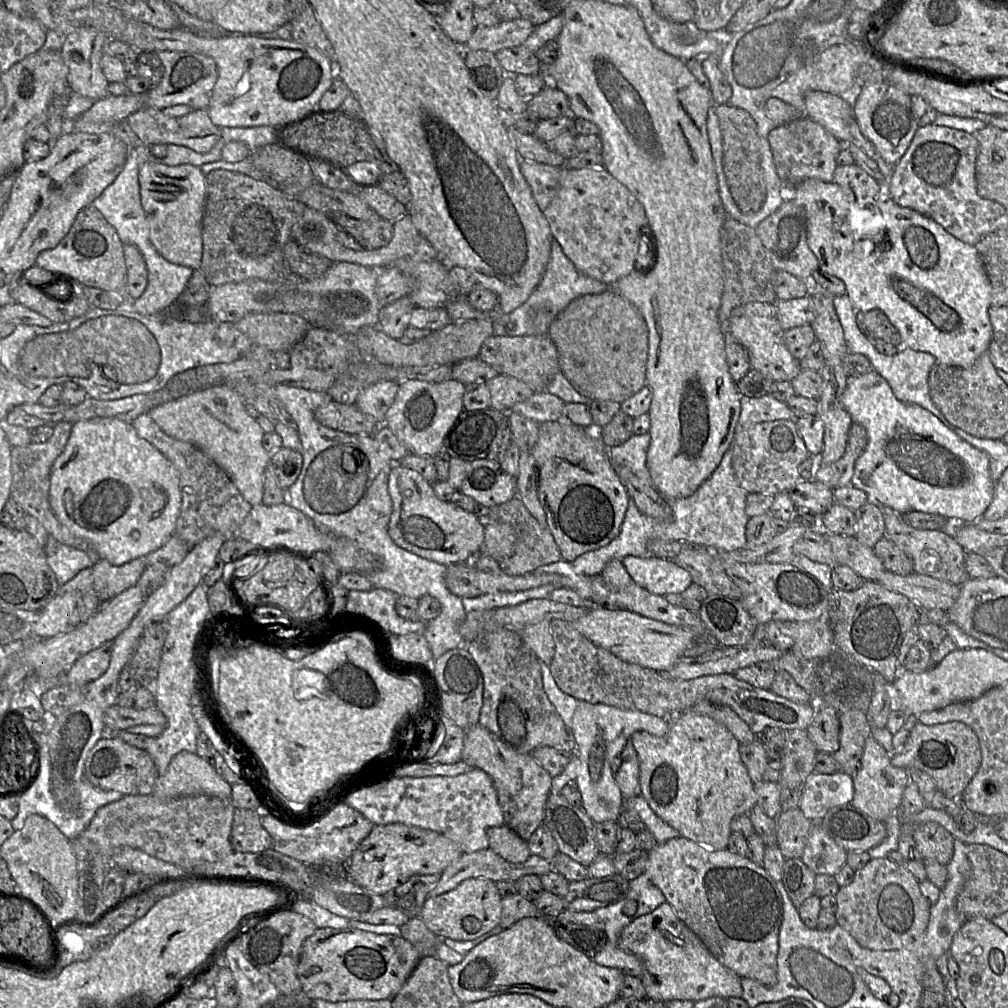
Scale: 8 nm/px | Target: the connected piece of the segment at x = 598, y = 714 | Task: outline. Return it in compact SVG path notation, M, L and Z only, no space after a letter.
M579 701L571 726L571 734L575 739L580 760L576 783L581 793L581 808L594 823L617 821L623 809L623 796L615 782L611 762L620 756L630 736L636 731L646 731L662 737L668 733L669 728L668 718Z

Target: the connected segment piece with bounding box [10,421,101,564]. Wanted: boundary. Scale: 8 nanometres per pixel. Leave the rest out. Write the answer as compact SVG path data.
M61 421L54 424L52 436L43 443L29 443L11 448L12 484L10 498L18 503L26 515L35 517L46 531L59 543L82 550L95 564L101 560L95 548L86 540L78 538L57 519L50 506L50 471L56 458L62 453L71 433L72 423Z

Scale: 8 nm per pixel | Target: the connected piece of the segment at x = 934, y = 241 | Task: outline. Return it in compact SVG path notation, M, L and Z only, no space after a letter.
M871 178L864 180L866 184L860 181L850 181L849 193L845 193L842 187L835 182L824 182L819 179L806 179L796 186L788 187L788 197L793 198L805 209L807 217L807 244L816 256L819 268L844 282L846 294L856 312L869 311L871 309L879 309L884 312L898 330L903 347L930 353L936 358L937 363L970 367L982 354L987 353L992 339L992 325L988 313L991 307L991 285L977 249L975 246L962 242L948 233L933 219L915 210L898 205L888 192L888 183L885 183L884 186L880 185L876 180L873 181Z

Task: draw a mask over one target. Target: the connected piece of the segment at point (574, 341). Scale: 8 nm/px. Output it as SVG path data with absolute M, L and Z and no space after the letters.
M618 291L575 298L554 318L548 335L557 348L560 372L581 395L621 404L646 385L647 324Z

